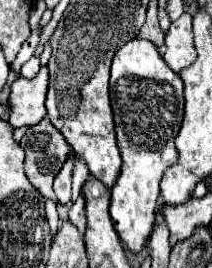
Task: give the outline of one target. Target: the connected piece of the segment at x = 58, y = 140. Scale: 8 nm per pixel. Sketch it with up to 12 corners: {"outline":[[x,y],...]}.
{"outline":[[48,119],[20,145],[26,177],[56,201],[52,181],[70,145]]}

